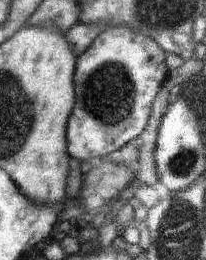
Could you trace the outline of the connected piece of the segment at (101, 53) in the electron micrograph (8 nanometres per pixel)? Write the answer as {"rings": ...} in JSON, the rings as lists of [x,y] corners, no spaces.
{"rings":[[[109,25],[78,57],[74,74],[75,106],[66,126],[67,152],[69,157],[83,161],[97,161],[132,141],[138,140],[150,117],[151,105],[163,86],[169,71],[166,52],[143,33],[135,32],[127,25]]]}

